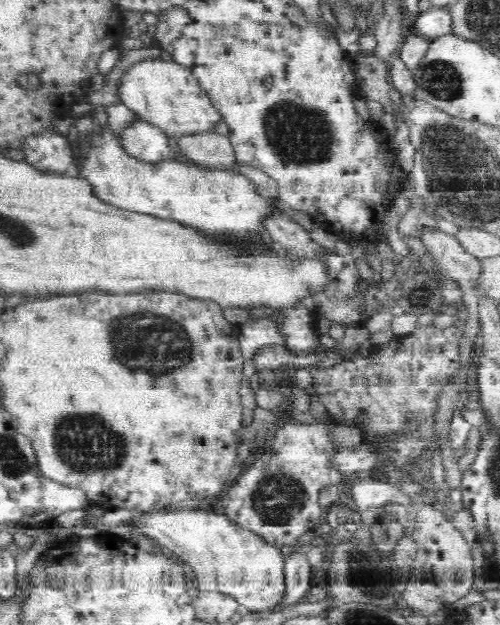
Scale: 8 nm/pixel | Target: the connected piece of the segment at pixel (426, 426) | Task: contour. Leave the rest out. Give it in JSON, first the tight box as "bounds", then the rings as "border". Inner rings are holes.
{"bounds":[310,322,463,499],"border":[[[432,322],[427,326],[419,325],[413,332],[398,335],[385,344],[373,345],[367,356],[357,354],[340,365],[310,370],[313,394],[319,398],[319,402],[347,426],[366,425],[369,430],[365,440],[375,440],[375,435],[399,428],[407,414],[420,414],[420,421],[398,440],[386,460],[387,469],[393,470],[386,480],[417,499],[422,492],[419,494],[413,490],[417,482],[404,474],[404,468],[425,452],[424,446],[431,446],[428,441],[438,409],[437,392],[439,387],[445,385],[447,376],[460,368],[458,342],[462,336],[463,332],[454,324],[441,328]]]}

